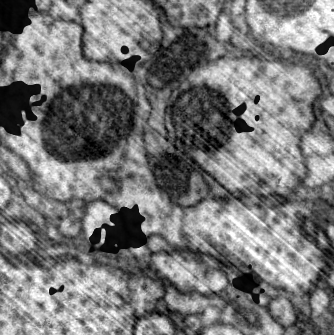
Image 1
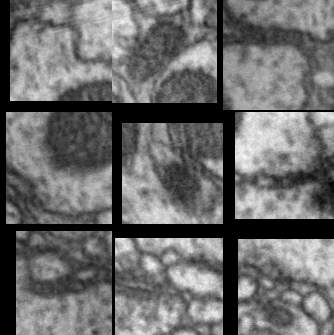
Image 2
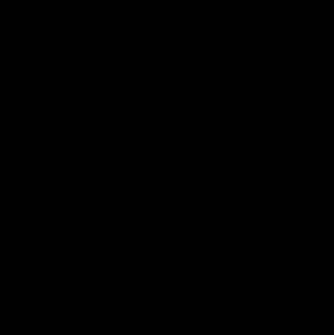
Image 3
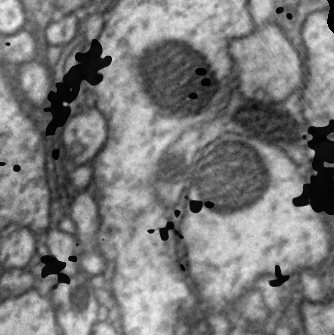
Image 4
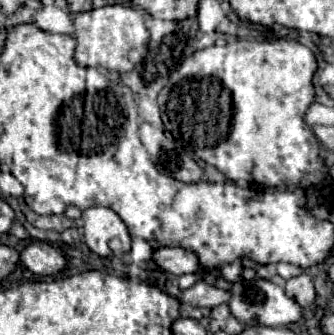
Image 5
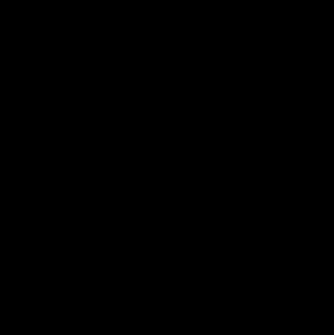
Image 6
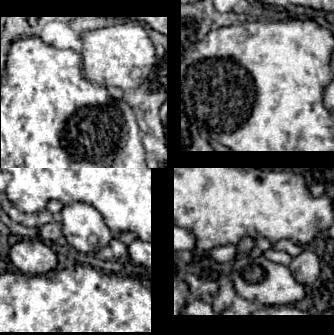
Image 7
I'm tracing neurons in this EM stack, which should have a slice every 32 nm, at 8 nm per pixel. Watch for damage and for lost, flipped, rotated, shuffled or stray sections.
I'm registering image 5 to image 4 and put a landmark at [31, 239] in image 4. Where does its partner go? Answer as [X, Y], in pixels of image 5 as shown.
[184, 320]

